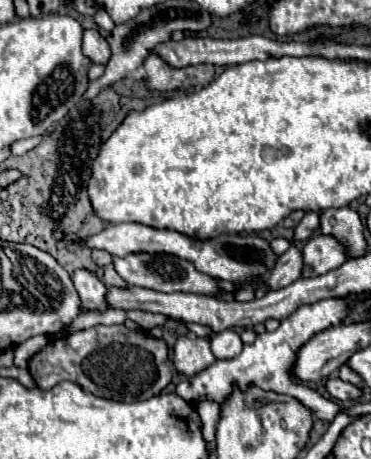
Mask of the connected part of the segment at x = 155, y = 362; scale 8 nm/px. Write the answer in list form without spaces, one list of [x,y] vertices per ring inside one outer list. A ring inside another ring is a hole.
[[[96,325],[50,341],[30,359],[28,371],[40,389],[72,381],[96,397],[132,403],[158,395],[170,383],[172,361],[162,339],[150,339],[144,331],[130,331],[124,325]]]

